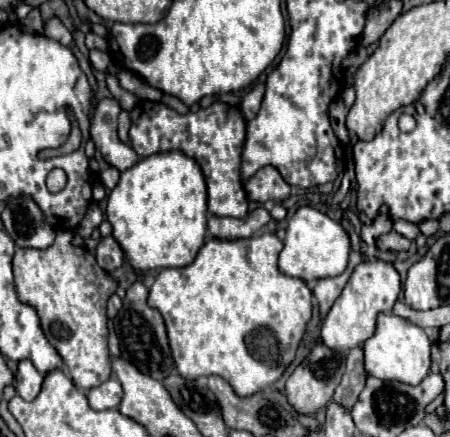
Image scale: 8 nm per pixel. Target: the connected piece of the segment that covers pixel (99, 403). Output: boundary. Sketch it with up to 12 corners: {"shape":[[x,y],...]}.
{"shape":[[116,378],[90,388],[86,398],[94,410],[118,408],[122,386]]}

